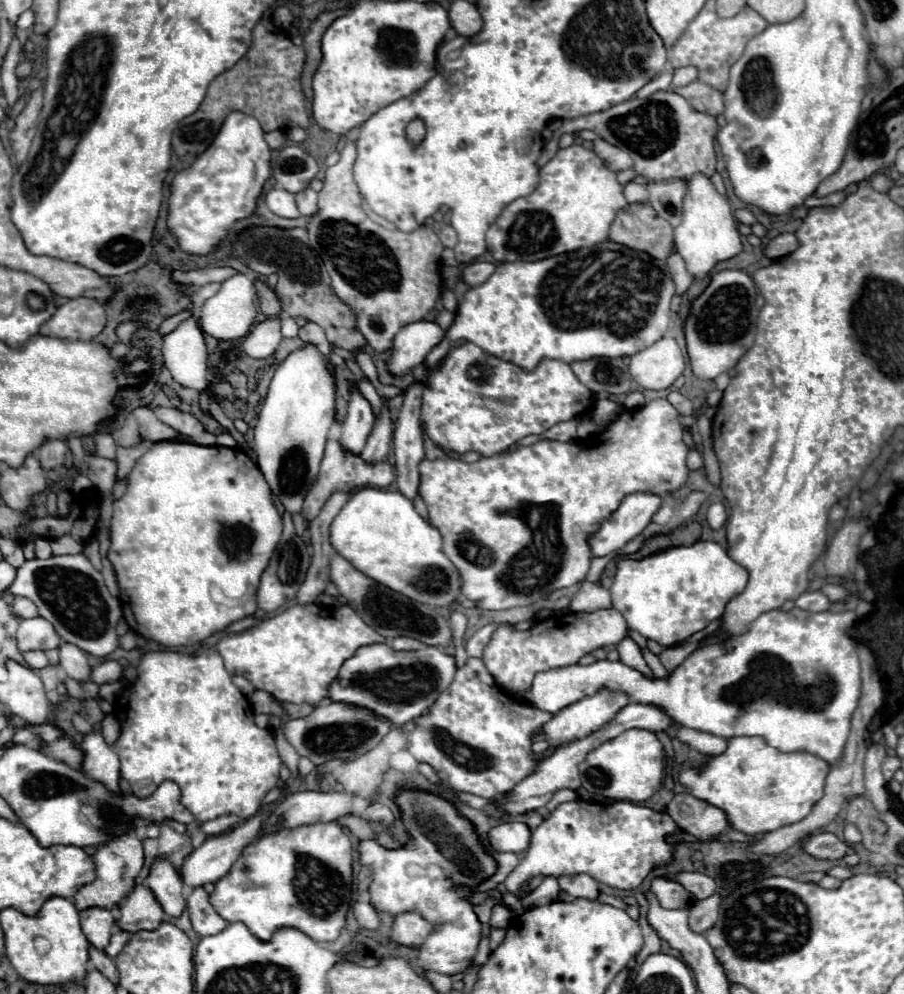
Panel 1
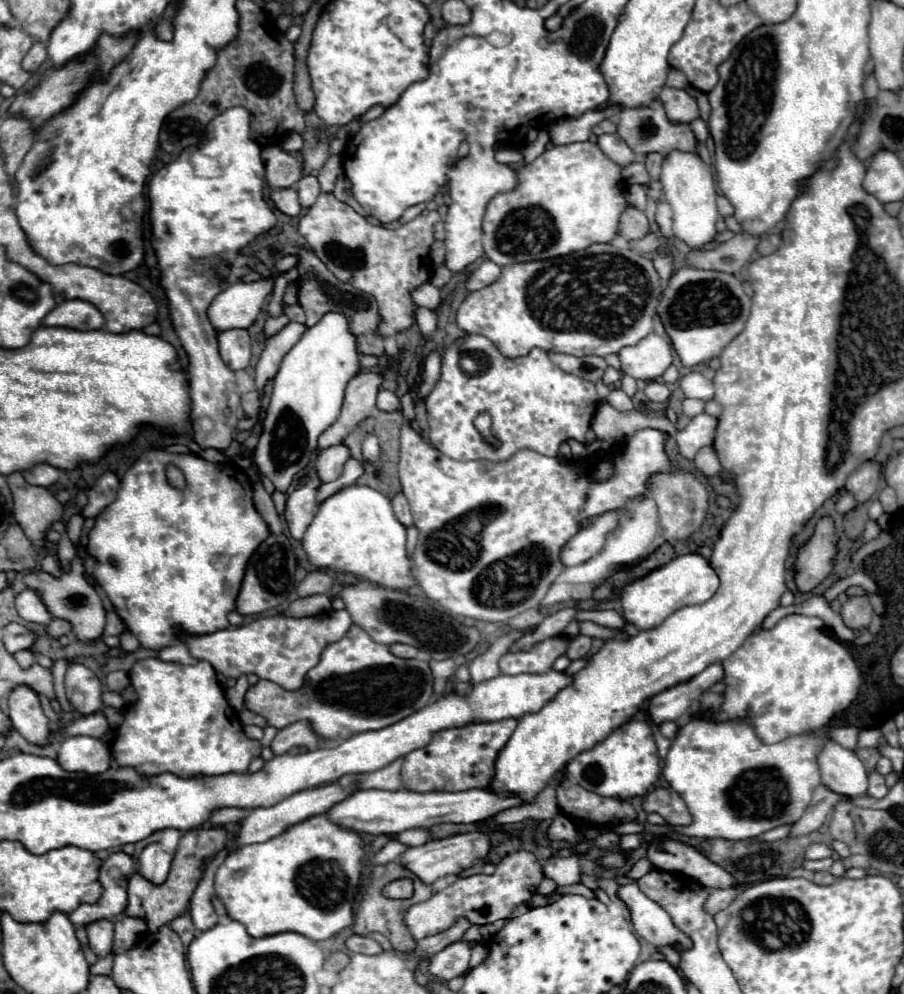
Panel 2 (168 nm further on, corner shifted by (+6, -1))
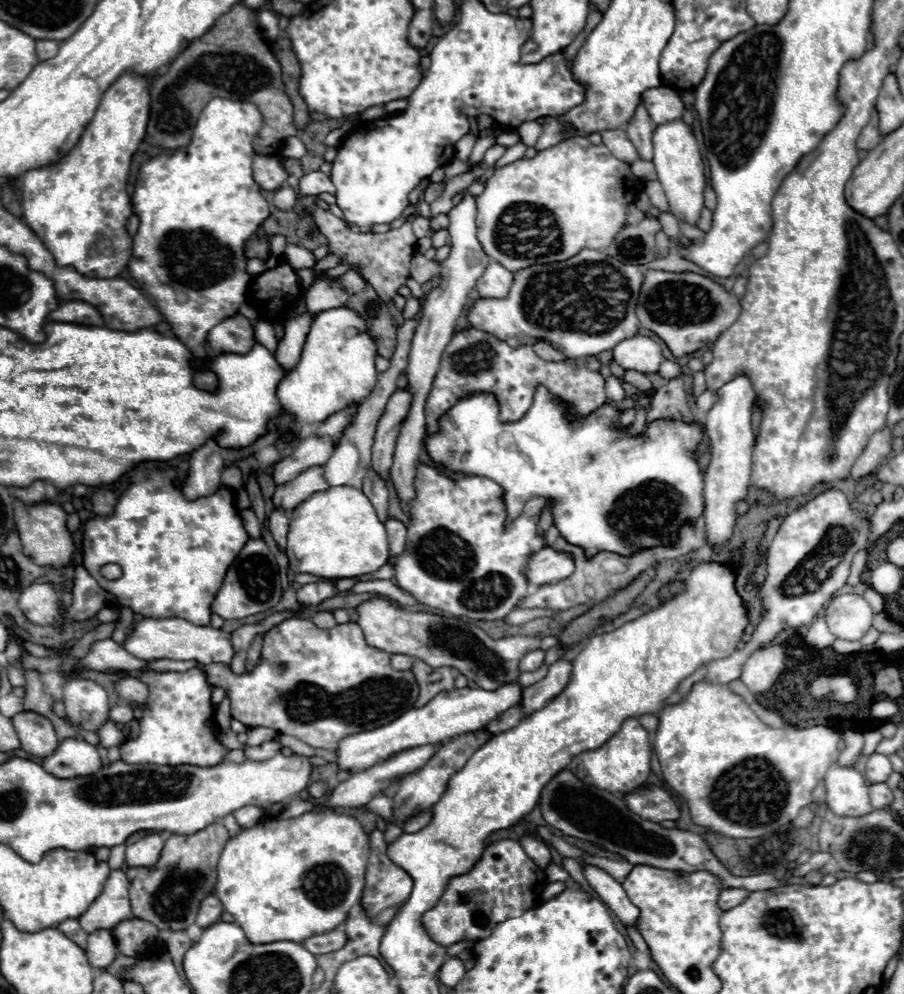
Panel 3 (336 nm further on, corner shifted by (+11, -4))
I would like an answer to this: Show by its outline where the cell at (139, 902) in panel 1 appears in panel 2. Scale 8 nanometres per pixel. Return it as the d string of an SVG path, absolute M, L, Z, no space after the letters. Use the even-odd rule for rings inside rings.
M221 826L197 828L197 830L185 832L175 850L171 872L163 884L153 884L145 880L141 874L133 874L129 878L129 904L127 904L125 914L143 918L149 926L149 932L157 932L163 924L169 924L171 920L181 916L189 908L189 900L203 876L203 866L211 862L211 856L215 856L225 846L227 840L229 840L229 832Z

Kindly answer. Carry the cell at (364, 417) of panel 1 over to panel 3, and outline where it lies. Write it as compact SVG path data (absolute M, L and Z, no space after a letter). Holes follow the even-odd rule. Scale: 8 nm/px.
M310 467L304 473L300 473L296 479L278 485L276 493L272 497L276 507L282 507L286 511L296 509L300 503L304 503L308 497L312 497L318 491L326 491L330 485L326 481L324 469L318 467Z

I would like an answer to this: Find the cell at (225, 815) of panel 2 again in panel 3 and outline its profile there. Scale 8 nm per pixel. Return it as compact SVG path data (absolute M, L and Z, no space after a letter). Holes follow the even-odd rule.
M242 807L234 813L234 817L240 827L254 827L264 817L264 811L258 807Z

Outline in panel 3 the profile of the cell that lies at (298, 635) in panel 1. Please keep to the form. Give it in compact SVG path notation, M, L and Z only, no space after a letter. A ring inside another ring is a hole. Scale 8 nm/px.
M142 619L134 625L132 635L126 637L124 649L138 657L138 659L146 659L146 661L156 661L156 659L182 659L182 661L198 661L202 665L210 665L210 663L222 663L222 665L230 665L236 651L232 645L232 635L222 631L222 629L214 629L214 627L198 627L192 625L184 619Z

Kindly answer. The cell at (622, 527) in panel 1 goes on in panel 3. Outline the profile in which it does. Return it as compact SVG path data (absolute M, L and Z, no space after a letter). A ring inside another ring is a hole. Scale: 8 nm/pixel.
M552 547L540 549L536 555L532 555L526 577L532 585L548 585L566 579L574 571L574 557L566 551L556 551Z

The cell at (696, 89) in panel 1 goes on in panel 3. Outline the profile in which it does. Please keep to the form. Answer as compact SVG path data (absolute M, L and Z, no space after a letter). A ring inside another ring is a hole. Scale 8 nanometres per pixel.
M670 87L648 89L648 91L644 91L642 101L644 101L644 107L648 109L648 113L656 125L676 121L684 113L684 105L682 105L678 93Z

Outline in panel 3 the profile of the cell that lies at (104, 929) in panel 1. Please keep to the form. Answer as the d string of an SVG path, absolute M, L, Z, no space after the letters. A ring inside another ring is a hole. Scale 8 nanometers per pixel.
M100 929L100 931L90 933L86 955L88 955L88 961L92 967L96 967L96 969L108 967L116 957L116 943L112 937L112 931Z

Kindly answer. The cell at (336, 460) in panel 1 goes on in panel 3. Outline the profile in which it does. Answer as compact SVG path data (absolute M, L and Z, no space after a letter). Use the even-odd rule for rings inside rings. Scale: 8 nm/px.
M274 509L274 513L268 517L268 529L278 543L278 547L284 551L286 547L286 537L288 537L288 523L290 523L290 513L284 509Z

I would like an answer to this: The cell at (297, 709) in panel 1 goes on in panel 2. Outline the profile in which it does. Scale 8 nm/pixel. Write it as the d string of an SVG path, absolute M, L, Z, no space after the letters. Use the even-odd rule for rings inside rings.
M355 624L341 640L325 646L313 670L317 670L317 676L311 676L309 670L299 690L285 690L271 680L259 680L245 692L245 708L263 716L275 728L307 722L321 744L333 744L357 732L395 724L433 700L433 676L427 662L395 658L385 644L373 642Z

